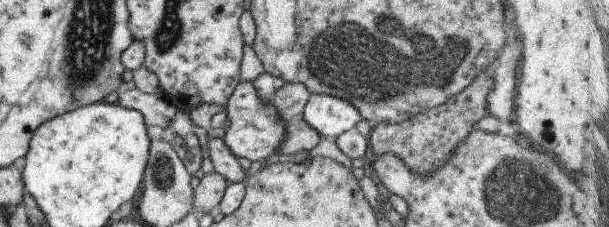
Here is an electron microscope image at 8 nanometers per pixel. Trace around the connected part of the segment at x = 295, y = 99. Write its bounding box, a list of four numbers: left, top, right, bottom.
[272,82,310,124]

